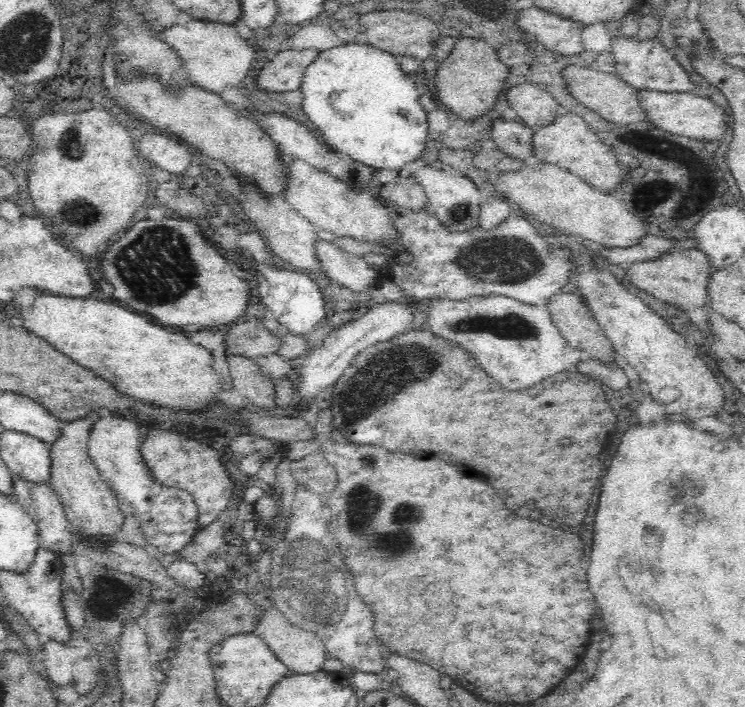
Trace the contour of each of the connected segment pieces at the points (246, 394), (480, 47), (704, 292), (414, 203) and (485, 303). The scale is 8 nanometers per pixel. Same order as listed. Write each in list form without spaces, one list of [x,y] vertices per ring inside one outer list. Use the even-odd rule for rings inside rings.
[[[226,356],[231,374],[231,389],[248,400],[249,406],[257,406],[262,410],[274,410],[277,404],[274,383],[268,381],[266,375],[260,373],[260,367],[244,356]]]
[[[462,37],[457,39],[450,56],[447,56],[438,68],[435,82],[438,100],[447,106],[448,112],[464,120],[474,120],[476,116],[488,112],[494,104],[498,94],[505,90],[502,88],[508,67],[497,59],[496,51],[484,39]]]
[[[670,248],[655,260],[634,262],[626,272],[625,284],[632,289],[638,288],[656,296],[662,302],[674,304],[684,311],[700,308],[709,304],[708,287],[710,272],[713,268],[708,263],[706,254],[694,248]]]
[[[397,175],[387,184],[381,185],[380,194],[387,203],[404,208],[424,208],[427,198],[422,185],[414,176]]]
[[[475,296],[464,300],[430,299],[425,320],[421,328],[448,340],[456,340],[458,344],[465,346],[466,350],[472,352],[472,356],[482,364],[482,368],[490,372],[492,378],[496,378],[504,388],[510,390],[522,390],[532,384],[538,384],[548,376],[572,369],[581,360],[589,357],[585,351],[574,348],[566,342],[560,330],[553,324],[546,306],[524,304],[507,296]]]

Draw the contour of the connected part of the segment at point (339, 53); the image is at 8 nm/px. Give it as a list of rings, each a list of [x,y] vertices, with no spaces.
[[[356,41],[346,42],[342,46],[334,46],[334,48],[319,51],[318,56],[314,58],[312,64],[310,64],[306,72],[304,72],[299,89],[302,90],[302,94],[304,94],[304,101],[302,102],[304,114],[306,114],[308,120],[318,128],[316,132],[322,132],[324,138],[320,139],[335,152],[347,154],[356,162],[361,162],[366,166],[374,168],[376,171],[379,169],[400,170],[400,168],[406,166],[408,162],[420,158],[420,154],[422,154],[422,150],[424,150],[424,146],[426,146],[428,123],[426,111],[422,109],[422,105],[419,103],[419,83],[413,81],[401,70],[396,56],[392,53],[380,50],[371,44],[359,44]]]

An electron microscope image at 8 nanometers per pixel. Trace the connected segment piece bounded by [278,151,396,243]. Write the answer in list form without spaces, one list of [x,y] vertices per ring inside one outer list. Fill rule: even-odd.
[[[278,152],[278,159],[284,165],[284,190],[282,196],[300,216],[306,216],[312,224],[322,230],[330,230],[336,236],[352,236],[366,242],[378,240],[396,240],[396,231],[392,227],[391,214],[386,211],[386,204],[381,203],[367,191],[352,186],[342,178],[334,177],[329,172],[316,168],[300,158],[291,158]]]

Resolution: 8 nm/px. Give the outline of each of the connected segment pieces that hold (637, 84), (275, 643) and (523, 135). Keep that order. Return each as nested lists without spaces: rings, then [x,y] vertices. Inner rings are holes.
[[[612,37],[610,52],[614,57],[615,74],[637,90],[650,89],[658,92],[695,92],[690,75],[662,46],[659,37],[640,41],[634,37]]]
[[[277,603],[272,606],[266,606],[268,610],[262,612],[262,616],[258,618],[258,626],[256,626],[256,634],[262,636],[269,644],[272,652],[292,671],[298,674],[310,674],[323,670],[323,664],[326,660],[326,647],[314,632],[307,632],[304,628],[296,626],[290,622],[285,614],[282,614]]]
[[[494,118],[490,126],[490,138],[504,154],[520,160],[528,159],[532,154],[533,130],[523,122],[518,123],[503,118]]]

